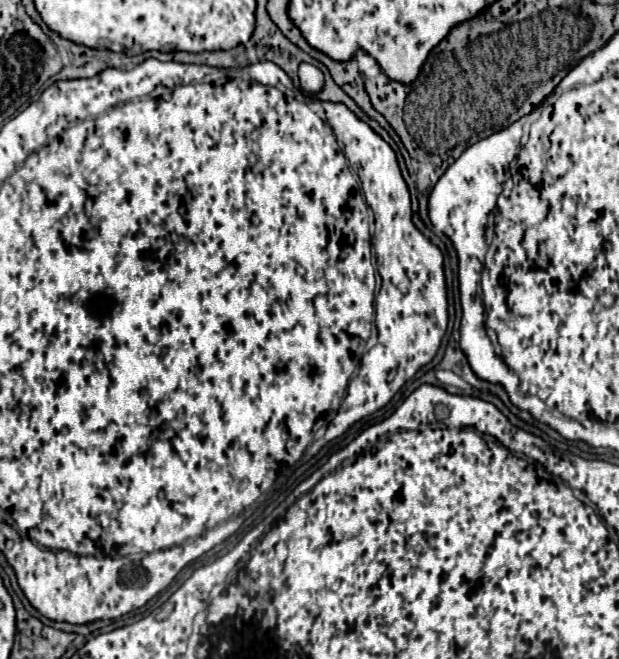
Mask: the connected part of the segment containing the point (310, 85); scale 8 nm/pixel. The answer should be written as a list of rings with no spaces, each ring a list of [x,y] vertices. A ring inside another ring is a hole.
[[[302,63],[299,66],[298,77],[301,88],[308,93],[320,93],[324,87],[324,75],[314,65]]]

